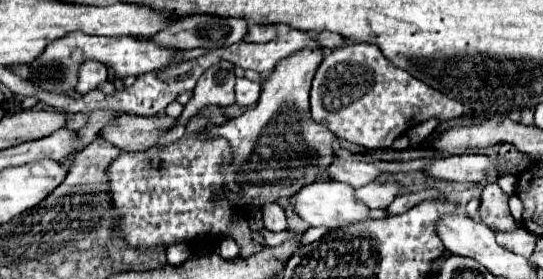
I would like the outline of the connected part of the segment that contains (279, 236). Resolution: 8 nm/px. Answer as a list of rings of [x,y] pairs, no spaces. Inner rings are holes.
[[[263,228],[260,230],[260,232],[263,235],[266,243],[271,247],[278,246],[284,243],[284,241],[291,239],[291,233],[289,231],[273,233],[268,231],[266,228]]]

